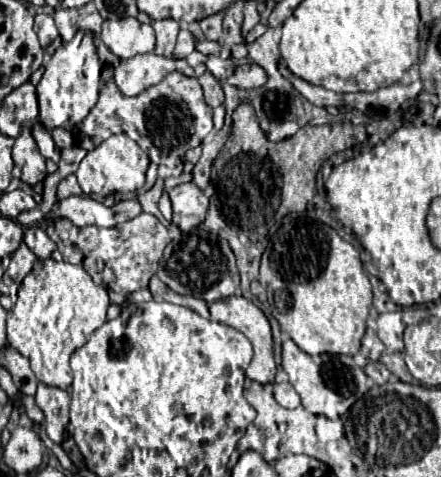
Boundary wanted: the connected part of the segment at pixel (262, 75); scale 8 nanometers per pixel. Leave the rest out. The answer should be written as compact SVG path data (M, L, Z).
M243 61L237 65L235 73L227 79L227 83L239 87L239 89L253 89L253 87L261 87L267 83L267 73L263 67Z

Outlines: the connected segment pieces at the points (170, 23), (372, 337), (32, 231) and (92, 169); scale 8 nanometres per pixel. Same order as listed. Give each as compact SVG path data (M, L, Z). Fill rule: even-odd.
M163 19L163 21L153 21L153 29L157 35L157 47L155 53L159 55L171 55L175 49L175 39L179 33L179 23L173 19Z
M367 329L365 337L361 339L361 355L369 361L379 361L383 351L385 351L385 345L377 337L377 333L373 329Z
M29 227L25 229L25 237L23 241L27 243L27 247L39 257L39 259L47 259L51 257L51 253L55 251L55 243L47 237L43 227Z
M119 133L119 135L111 135L107 141L103 141L93 151L89 151L75 175L79 179L83 193L95 193L95 195L135 193L145 185L147 167L149 167L147 153L125 133Z

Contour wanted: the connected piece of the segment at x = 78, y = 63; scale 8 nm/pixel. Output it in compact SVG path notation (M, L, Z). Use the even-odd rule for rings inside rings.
M81 29L79 33L75 33L71 41L57 47L49 63L45 65L45 73L37 85L41 123L47 129L53 127L73 129L75 125L79 125L97 103L101 89L101 69L103 65L99 63L97 57L97 45L93 33Z

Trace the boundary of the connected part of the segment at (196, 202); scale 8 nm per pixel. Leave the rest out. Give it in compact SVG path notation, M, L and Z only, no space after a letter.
M183 183L173 187L169 191L169 197L173 203L173 223L179 229L189 231L205 219L209 199L193 183Z

